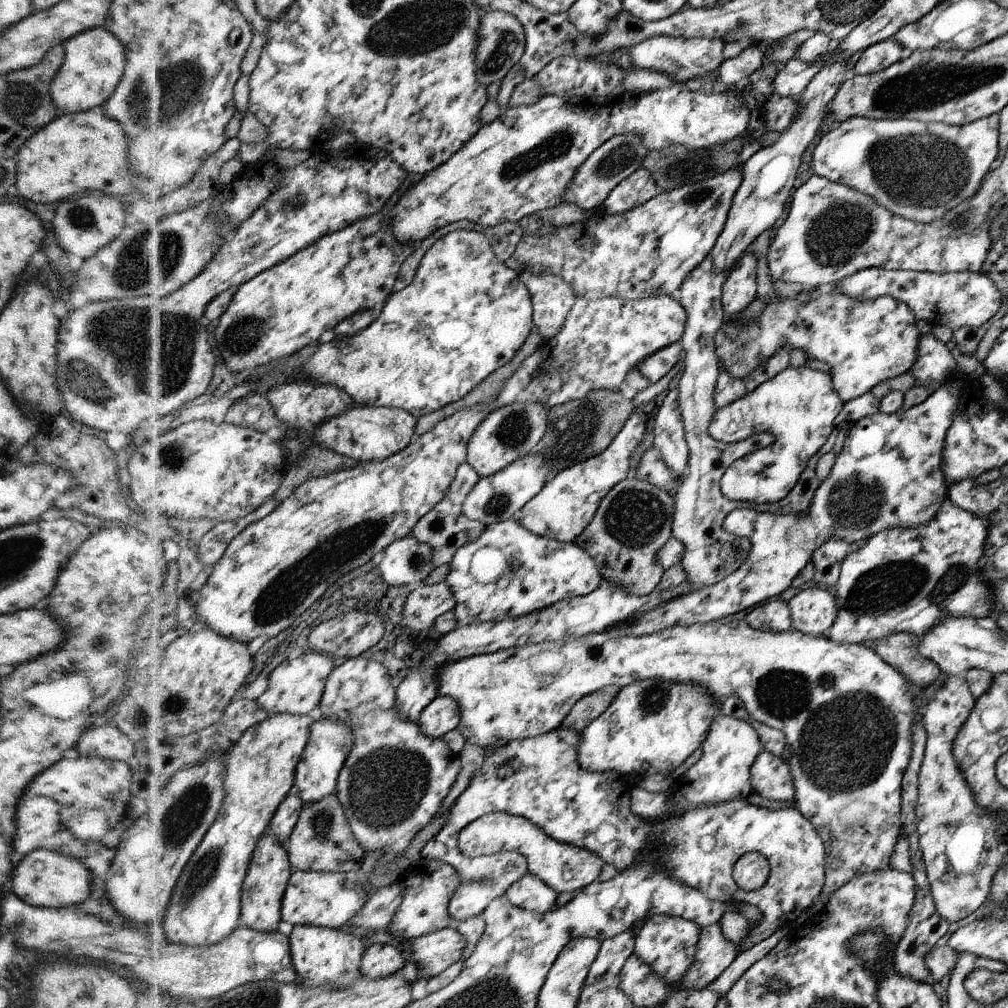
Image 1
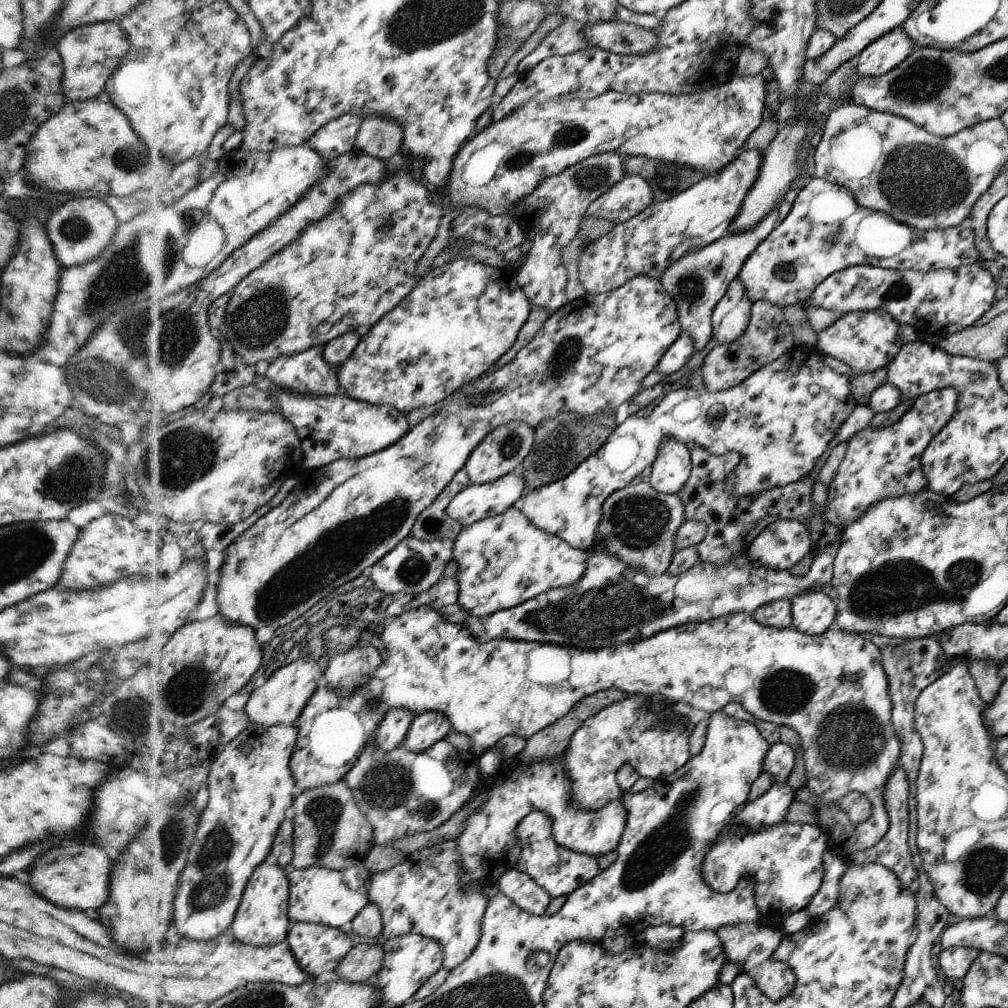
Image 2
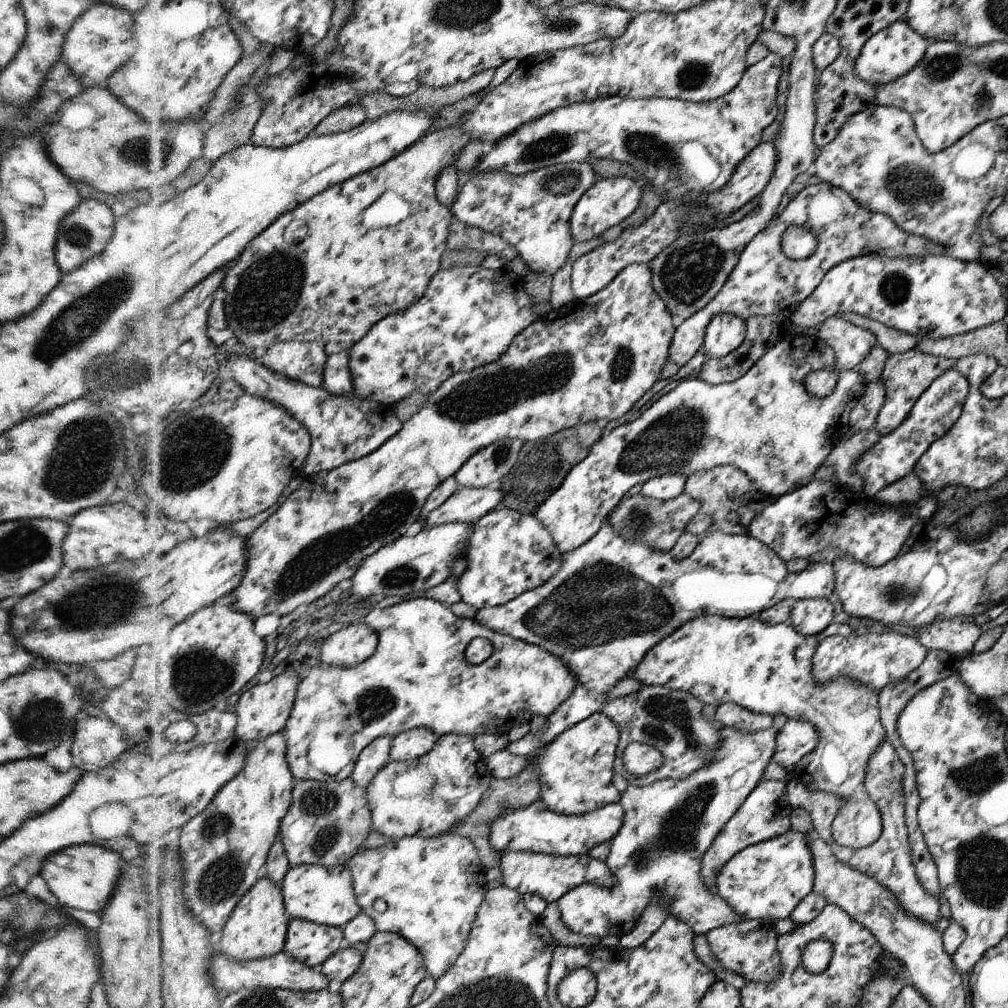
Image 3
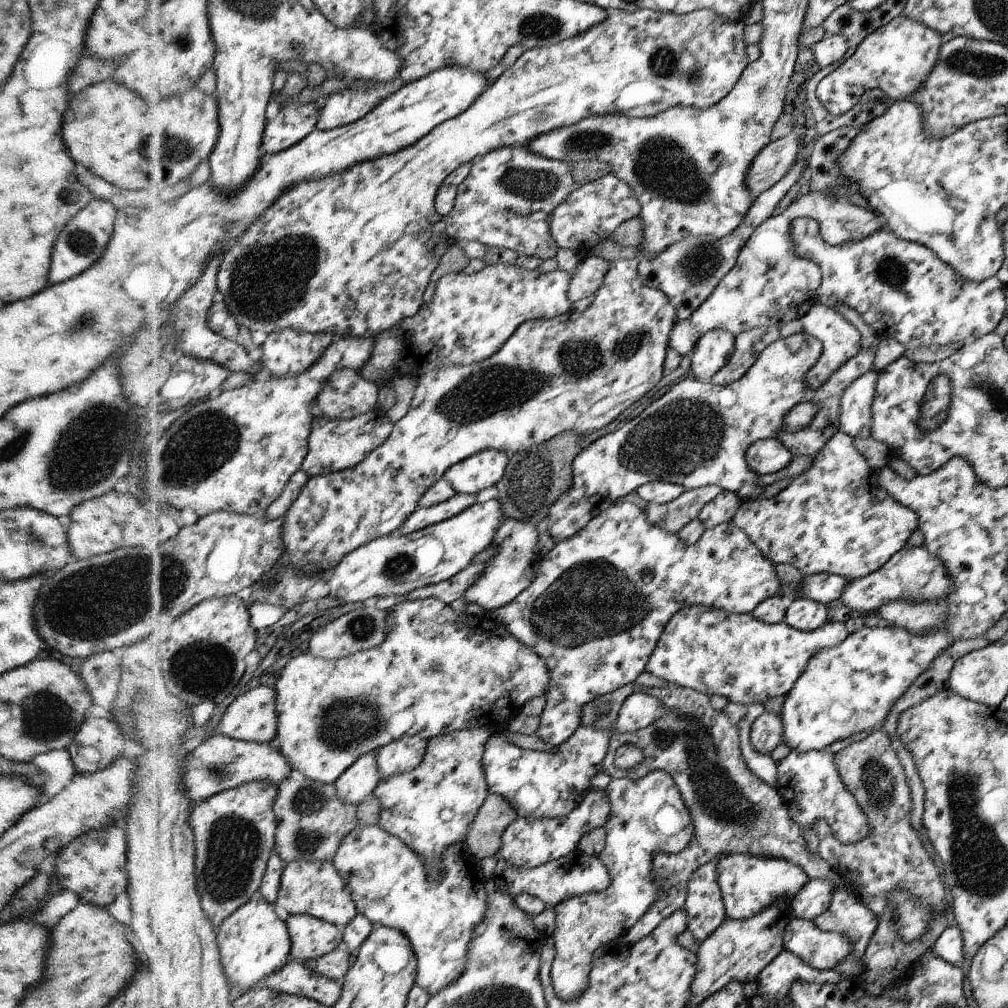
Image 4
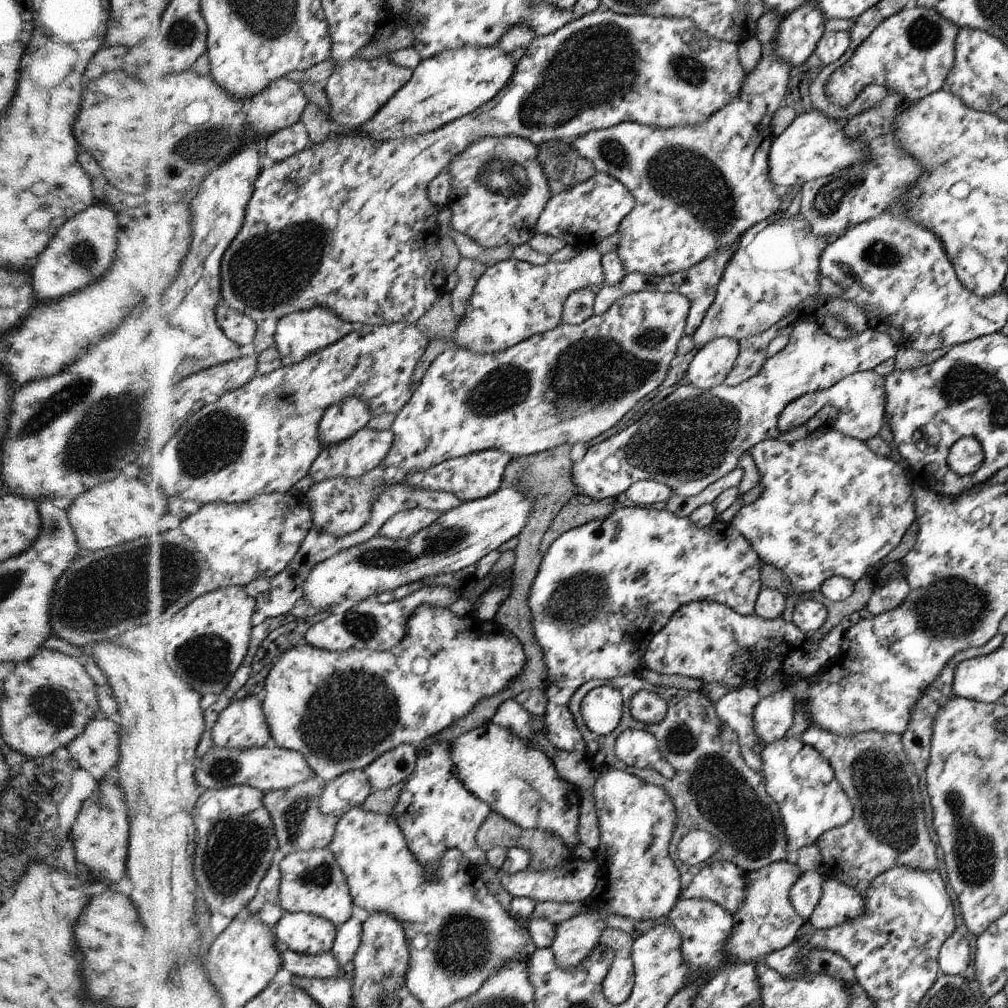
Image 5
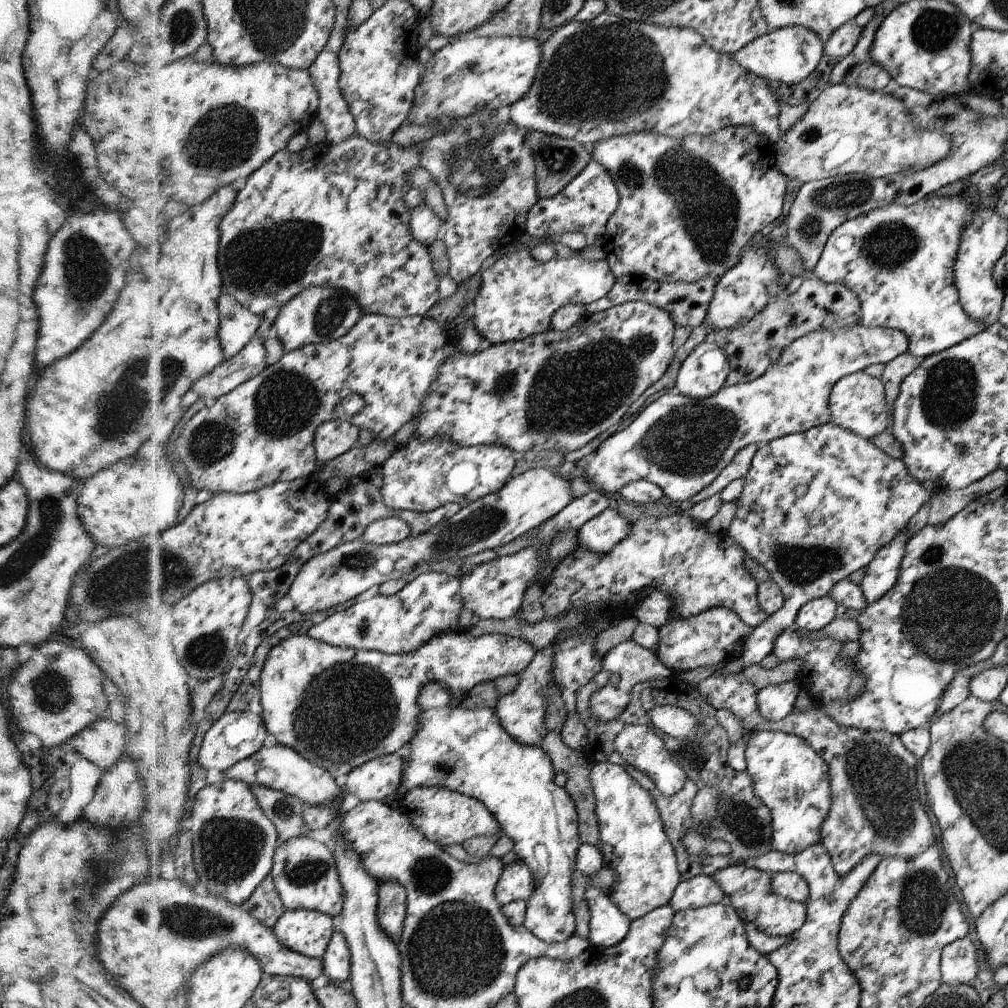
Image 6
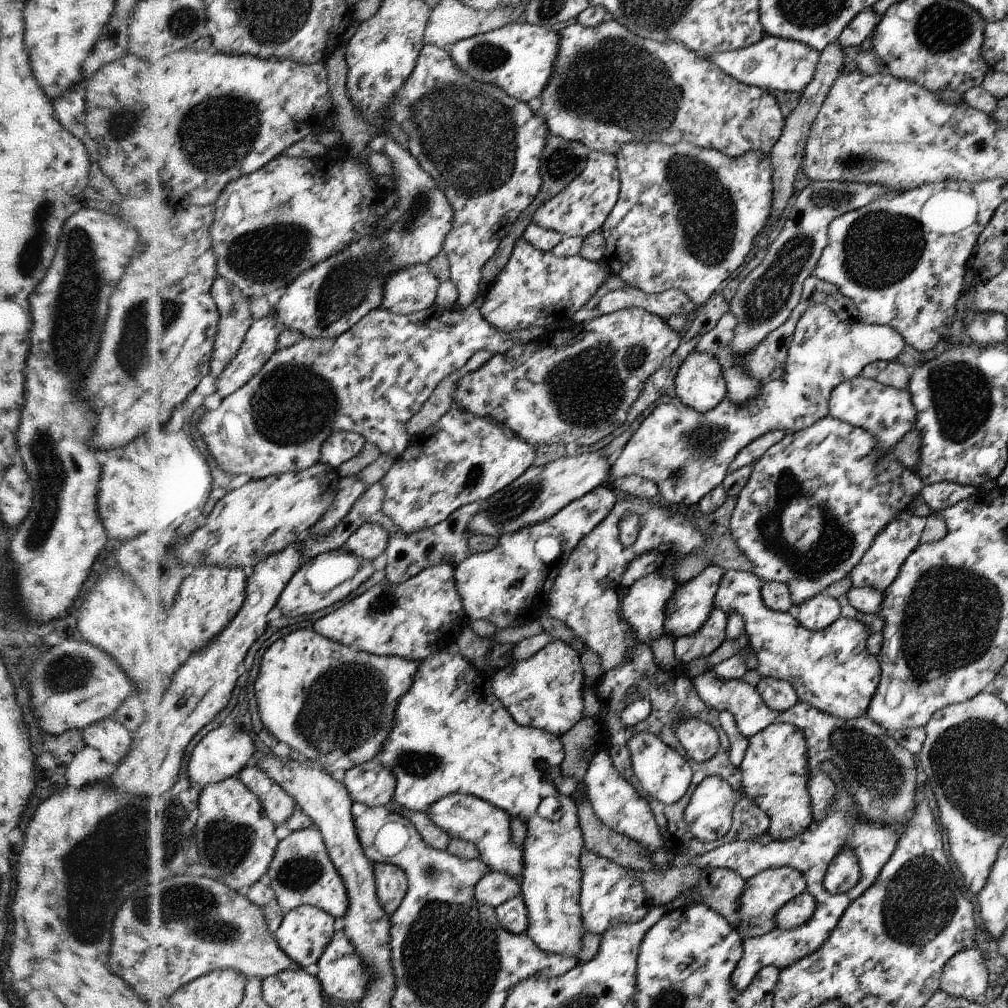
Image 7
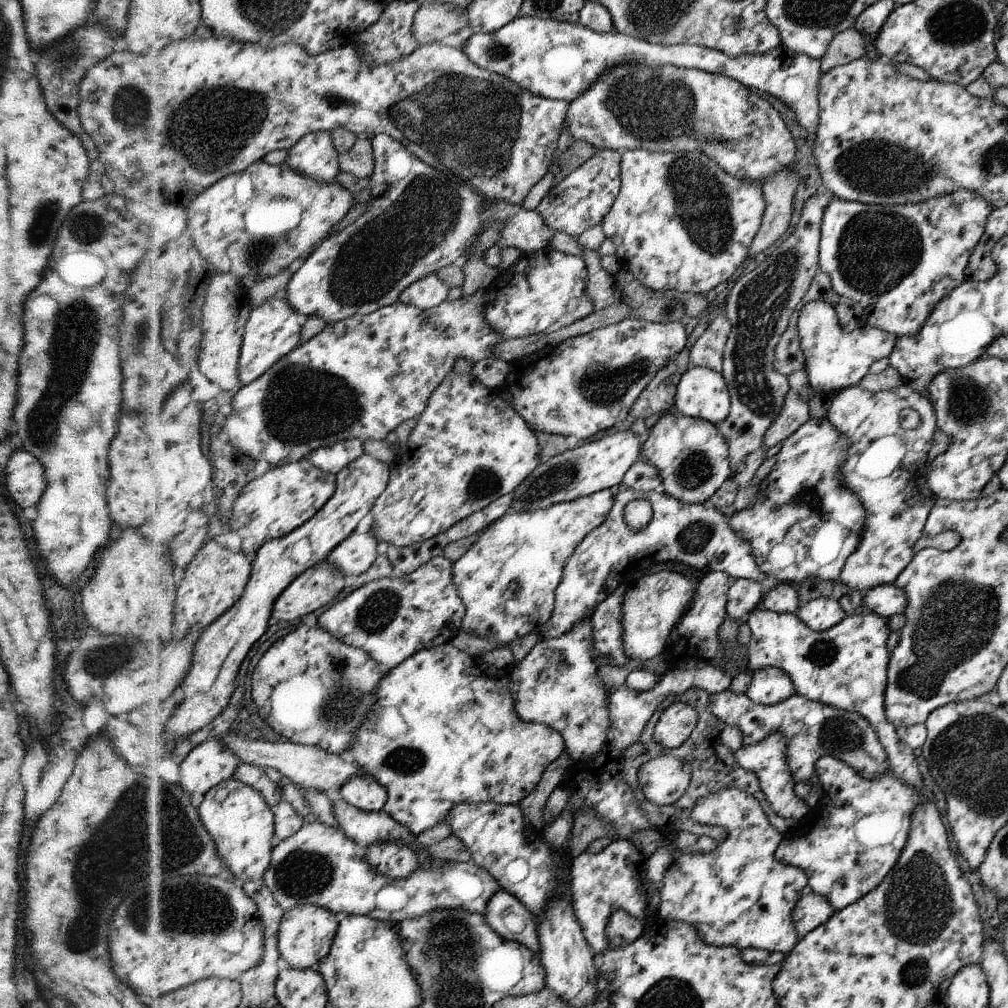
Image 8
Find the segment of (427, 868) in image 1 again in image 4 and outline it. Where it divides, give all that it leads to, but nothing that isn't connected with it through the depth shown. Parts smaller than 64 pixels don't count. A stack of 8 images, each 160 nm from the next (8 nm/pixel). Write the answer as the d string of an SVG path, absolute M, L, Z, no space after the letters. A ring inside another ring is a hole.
M380 823L375 826L356 826L343 842L334 862L353 892L358 911L376 926L388 926L404 932L417 956L418 987L426 990L430 997L453 985L467 969L470 945L478 926L485 921L489 912L489 895L485 890L488 879L483 874L481 862L468 852L466 845L450 846L443 856L442 882L430 882L421 856Z

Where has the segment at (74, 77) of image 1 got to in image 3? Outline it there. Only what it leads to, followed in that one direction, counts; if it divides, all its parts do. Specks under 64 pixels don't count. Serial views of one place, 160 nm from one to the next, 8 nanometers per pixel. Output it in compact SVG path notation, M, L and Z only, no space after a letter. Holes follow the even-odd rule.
M96 2L74 22L66 36L60 61L74 70L74 74L80 78L82 89L98 86L133 58L137 50L134 17L135 14L128 12L126 8Z

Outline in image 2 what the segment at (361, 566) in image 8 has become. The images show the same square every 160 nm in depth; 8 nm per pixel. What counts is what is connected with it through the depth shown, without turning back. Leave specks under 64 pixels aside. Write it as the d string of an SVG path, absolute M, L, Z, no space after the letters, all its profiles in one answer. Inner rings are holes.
M519 470L505 474L496 481L481 485L470 484L453 498L452 504L448 506L449 517L462 523L465 528L485 518L501 515L513 508L512 505L523 495L522 492L524 492L524 477Z

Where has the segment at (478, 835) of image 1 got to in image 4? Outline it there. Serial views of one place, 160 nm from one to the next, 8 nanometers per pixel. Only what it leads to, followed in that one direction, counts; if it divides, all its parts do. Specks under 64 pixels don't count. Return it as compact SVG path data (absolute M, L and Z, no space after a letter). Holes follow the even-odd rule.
M574 850L563 858L546 862L534 868L518 868L518 866L512 866L509 861L501 859L494 869L492 882L498 890L510 894L512 897L534 896L534 898L540 898L547 908L555 908L574 896L590 895L609 889L613 878L609 868L601 862L598 855L589 856L580 850Z

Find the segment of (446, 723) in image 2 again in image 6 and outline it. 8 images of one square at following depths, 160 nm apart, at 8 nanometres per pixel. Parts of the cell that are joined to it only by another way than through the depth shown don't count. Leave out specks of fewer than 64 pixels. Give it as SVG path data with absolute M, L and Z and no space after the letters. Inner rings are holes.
M400 752L374 759L353 770L346 786L362 801L391 801L400 794L403 763Z

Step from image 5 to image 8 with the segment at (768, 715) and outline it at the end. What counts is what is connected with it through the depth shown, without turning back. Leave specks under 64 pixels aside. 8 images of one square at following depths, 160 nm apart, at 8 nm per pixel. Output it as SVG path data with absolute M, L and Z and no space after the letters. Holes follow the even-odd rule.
M766 667L753 671L745 693L755 703L775 705L796 694L796 690L788 673L779 668Z

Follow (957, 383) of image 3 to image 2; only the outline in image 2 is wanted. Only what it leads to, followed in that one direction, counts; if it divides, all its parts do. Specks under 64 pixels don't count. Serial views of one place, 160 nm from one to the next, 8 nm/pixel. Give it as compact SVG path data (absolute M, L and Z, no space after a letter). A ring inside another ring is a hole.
M952 387L926 392L915 400L915 403L900 418L890 426L876 427L868 425L864 430L854 434L848 443L844 458L828 486L828 498L823 508L823 516L830 521L841 521L842 528L857 521L871 506L881 500L901 497L907 494L920 493L927 488L926 478L921 458L925 450L936 439L938 433L949 424L958 410L960 394Z

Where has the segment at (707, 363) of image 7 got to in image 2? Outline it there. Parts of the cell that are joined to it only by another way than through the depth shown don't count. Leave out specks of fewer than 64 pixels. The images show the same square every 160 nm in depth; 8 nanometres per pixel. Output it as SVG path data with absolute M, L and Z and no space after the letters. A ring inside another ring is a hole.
M736 277L713 310L711 325L714 340L724 344L742 337L749 326L752 305L745 284Z

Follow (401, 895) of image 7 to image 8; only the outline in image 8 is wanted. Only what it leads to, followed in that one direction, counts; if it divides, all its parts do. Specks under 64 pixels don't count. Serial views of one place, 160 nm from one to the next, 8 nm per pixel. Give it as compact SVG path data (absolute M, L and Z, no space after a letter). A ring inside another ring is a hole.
M380 843L371 846L367 856L374 869L394 880L408 878L420 864L415 847L397 843Z

